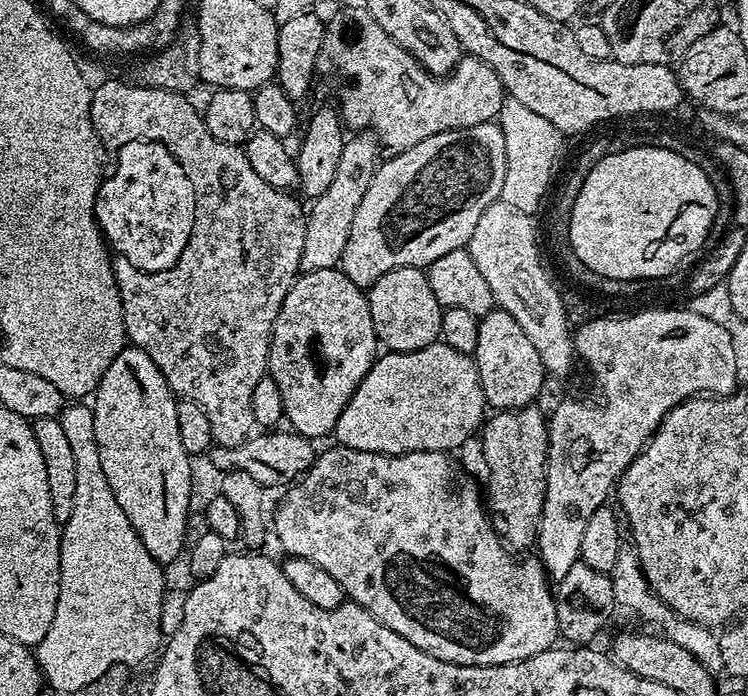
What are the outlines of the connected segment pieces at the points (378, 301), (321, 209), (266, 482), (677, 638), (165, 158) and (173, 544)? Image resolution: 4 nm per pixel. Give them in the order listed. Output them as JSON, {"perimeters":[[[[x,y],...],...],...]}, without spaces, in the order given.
{"perimeters":[[[[395,268],[367,289],[370,318],[374,322],[377,341],[389,352],[413,352],[440,340],[442,305],[430,290],[428,273],[423,268]]],[[[360,142],[352,144],[348,150],[341,150],[338,168],[334,173],[334,186],[330,186],[332,190],[325,192],[326,198],[319,196],[311,201],[312,209],[309,212],[307,209],[306,219],[302,224],[306,238],[302,242],[301,273],[339,265],[342,250],[346,250],[346,238],[350,238],[350,226],[354,226],[358,202],[362,202],[362,194],[366,194],[366,186],[370,186],[372,174],[378,167],[378,148],[370,148],[368,144],[369,142]]],[[[268,430],[260,434],[264,436],[249,435],[247,440],[243,440],[233,448],[213,447],[210,452],[213,466],[220,468],[221,473],[233,472],[236,468],[242,470],[246,474],[250,474],[250,478],[254,478],[254,482],[258,482],[265,489],[276,488],[279,484],[291,485],[312,467],[313,441],[309,437],[300,436],[291,430],[280,431]]],[[[626,546],[620,550],[618,559],[614,562],[614,569],[610,571],[609,576],[613,603],[617,607],[622,606],[634,612],[646,624],[645,629],[649,633],[682,646],[706,667],[720,666],[721,658],[717,633],[707,625],[696,624],[673,613],[669,605],[663,603],[649,587],[648,580],[641,570],[640,560],[631,547]]],[[[116,140],[116,144],[112,146],[102,146],[103,151],[112,158],[112,173],[108,177],[99,181],[96,189],[96,223],[99,224],[101,233],[111,251],[115,253],[119,260],[124,264],[170,264],[178,252],[184,252],[184,242],[192,242],[192,196],[190,196],[190,186],[182,174],[182,170],[174,164],[172,160],[172,154],[168,148],[160,148],[160,146],[154,146],[150,140]]],[[[126,346],[114,358],[114,362],[110,362],[110,366],[106,370],[106,374],[100,376],[100,383],[97,384],[94,393],[94,399],[91,401],[90,407],[92,417],[94,418],[94,438],[98,446],[98,458],[102,462],[102,474],[106,478],[106,482],[110,482],[110,490],[114,492],[114,498],[118,500],[118,506],[122,506],[122,514],[126,514],[126,518],[130,518],[130,526],[134,526],[134,530],[138,534],[138,538],[142,542],[142,546],[146,548],[148,553],[157,560],[162,566],[169,566],[180,556],[180,550],[185,549],[184,535],[186,534],[190,510],[188,503],[192,500],[192,464],[190,455],[182,446],[182,441],[178,432],[178,416],[175,414],[177,397],[174,395],[171,386],[166,382],[166,378],[162,374],[162,370],[158,370],[158,366],[154,366],[154,362],[150,362],[150,354],[146,354],[140,348]]]]}

